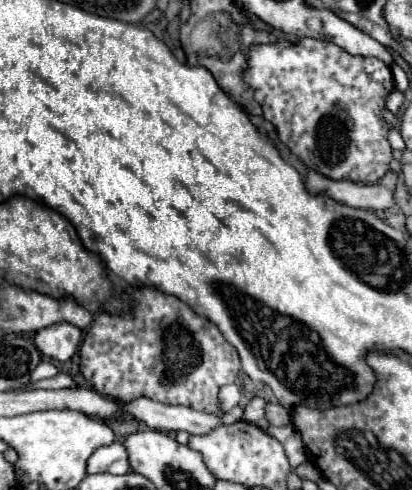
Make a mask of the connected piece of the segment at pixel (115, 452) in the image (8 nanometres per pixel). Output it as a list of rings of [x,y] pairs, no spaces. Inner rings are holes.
[[[121,442],[99,448],[87,462],[87,474],[97,474],[97,472],[127,474],[129,470],[131,464],[127,460],[127,448],[123,448]]]

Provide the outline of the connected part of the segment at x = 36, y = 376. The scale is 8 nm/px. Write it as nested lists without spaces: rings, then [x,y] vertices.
[[[41,362],[35,370],[33,370],[33,374],[31,374],[31,380],[41,380],[41,378],[51,378],[51,376],[55,376],[59,370],[51,364],[51,362]]]

